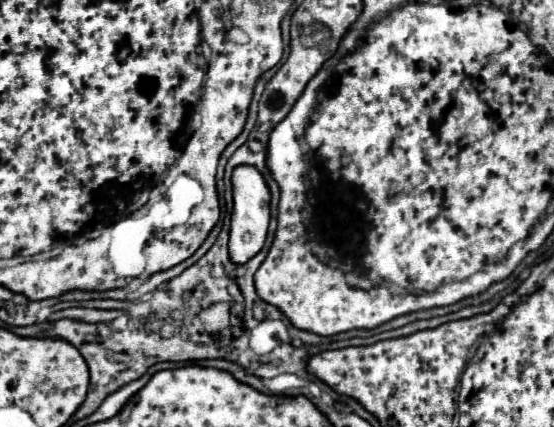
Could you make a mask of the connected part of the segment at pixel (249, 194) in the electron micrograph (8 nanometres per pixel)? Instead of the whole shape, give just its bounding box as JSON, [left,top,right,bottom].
[229,166,269,264]

